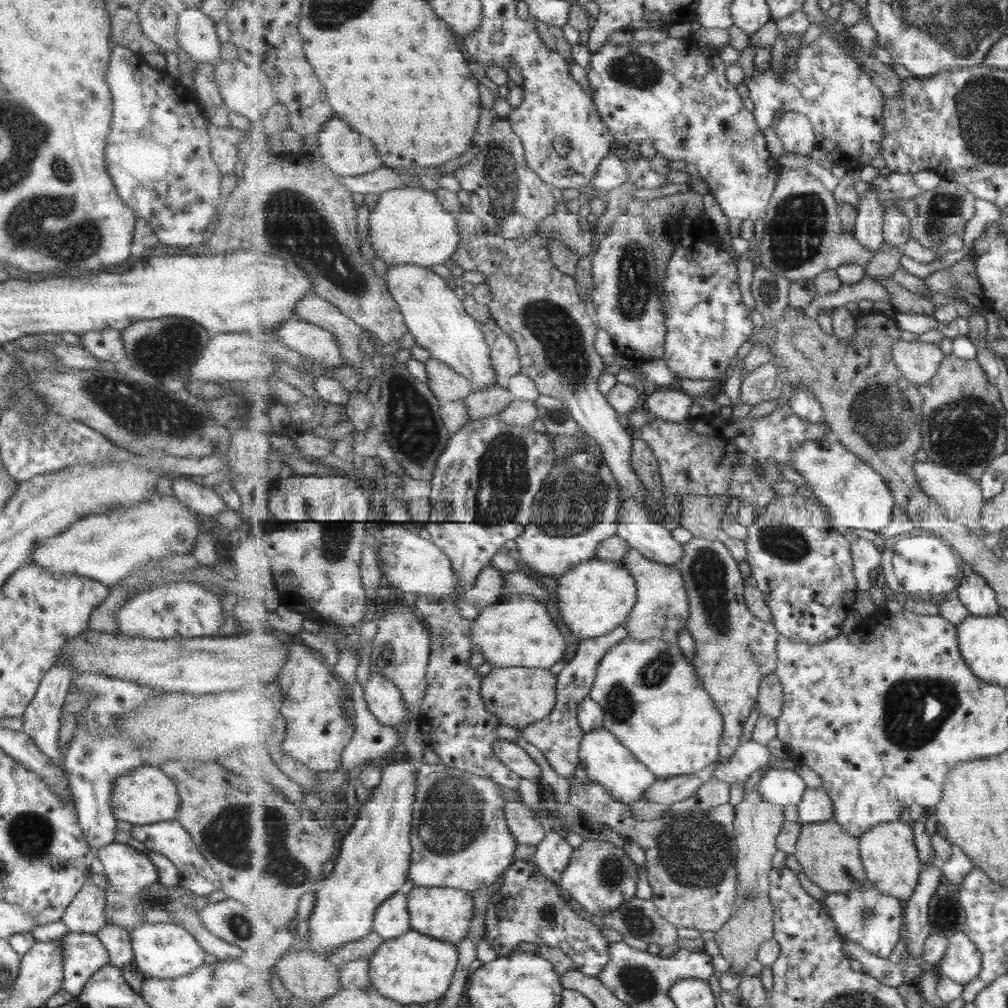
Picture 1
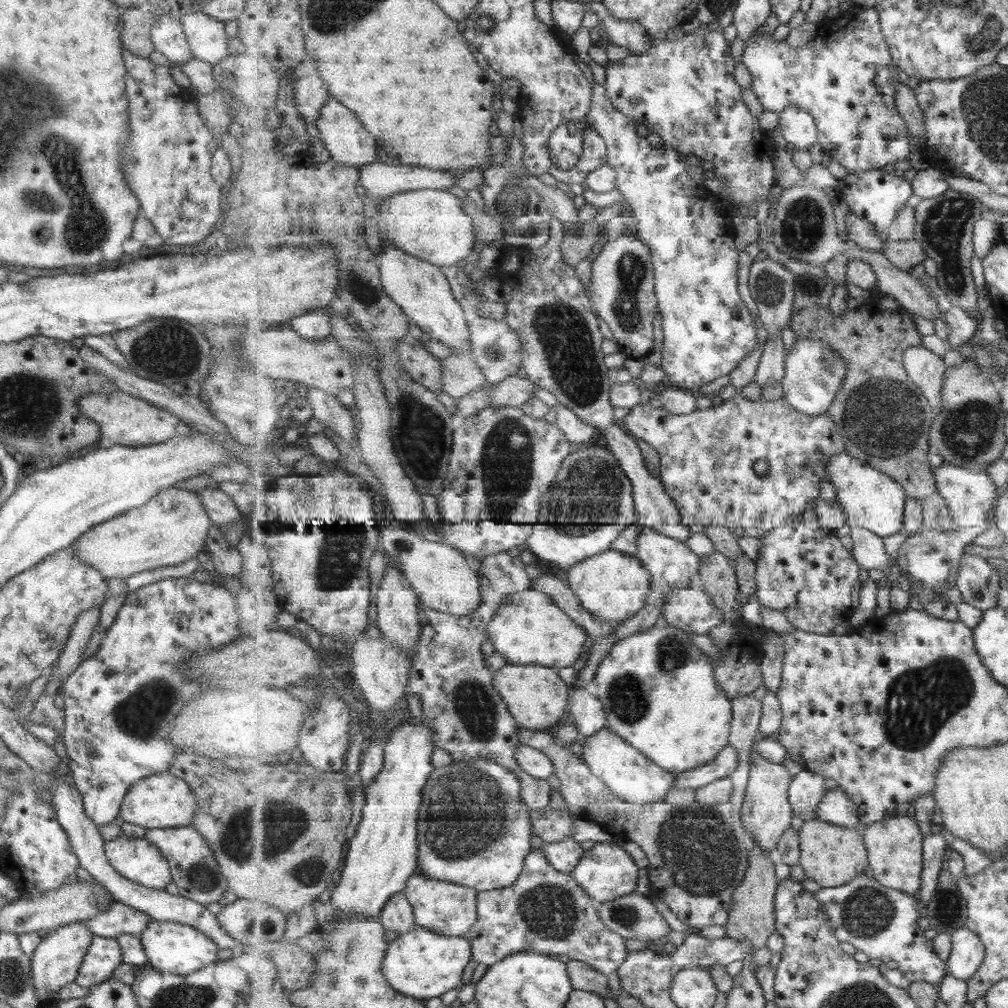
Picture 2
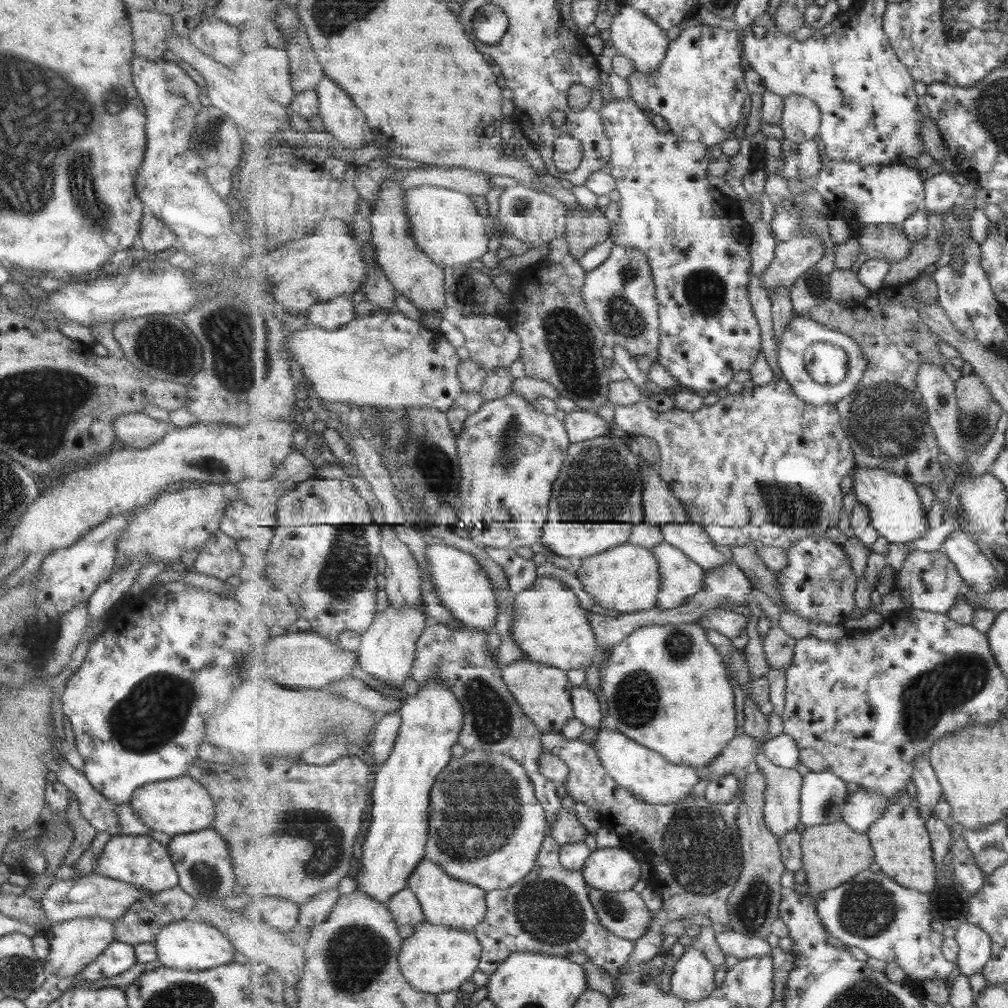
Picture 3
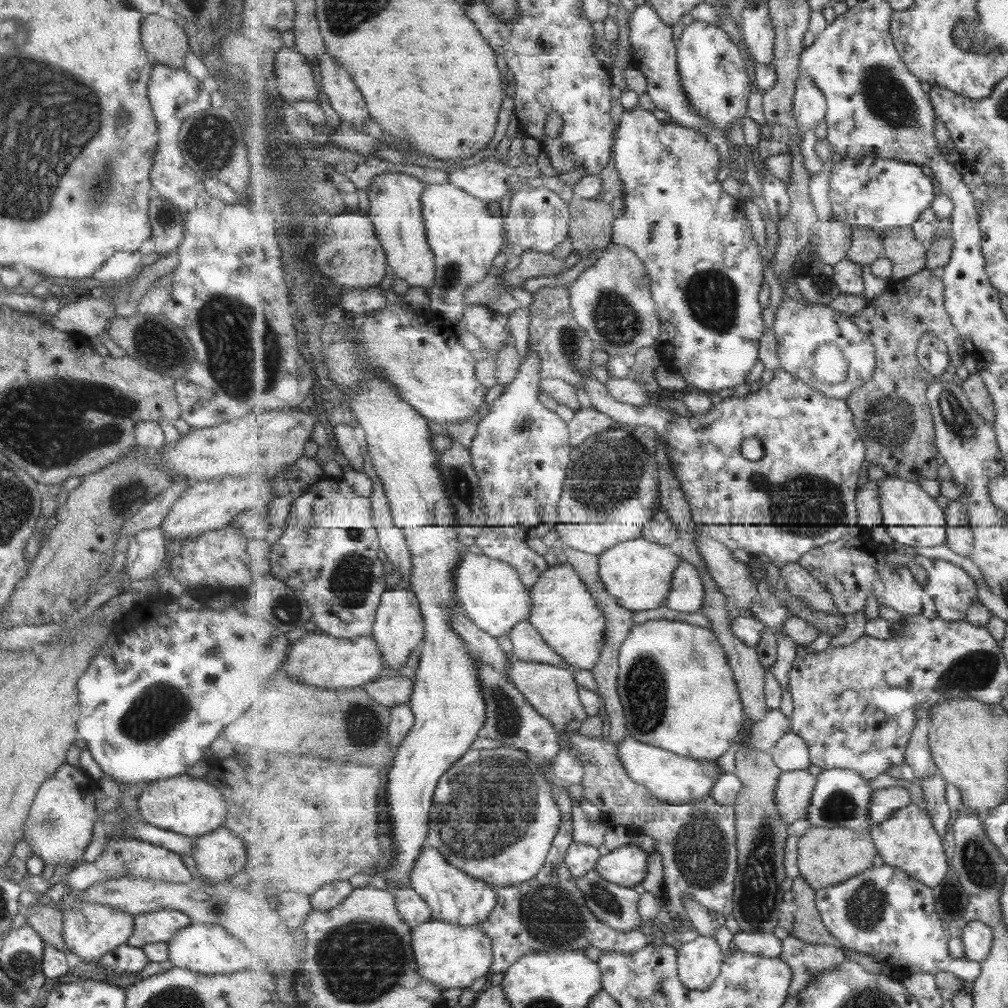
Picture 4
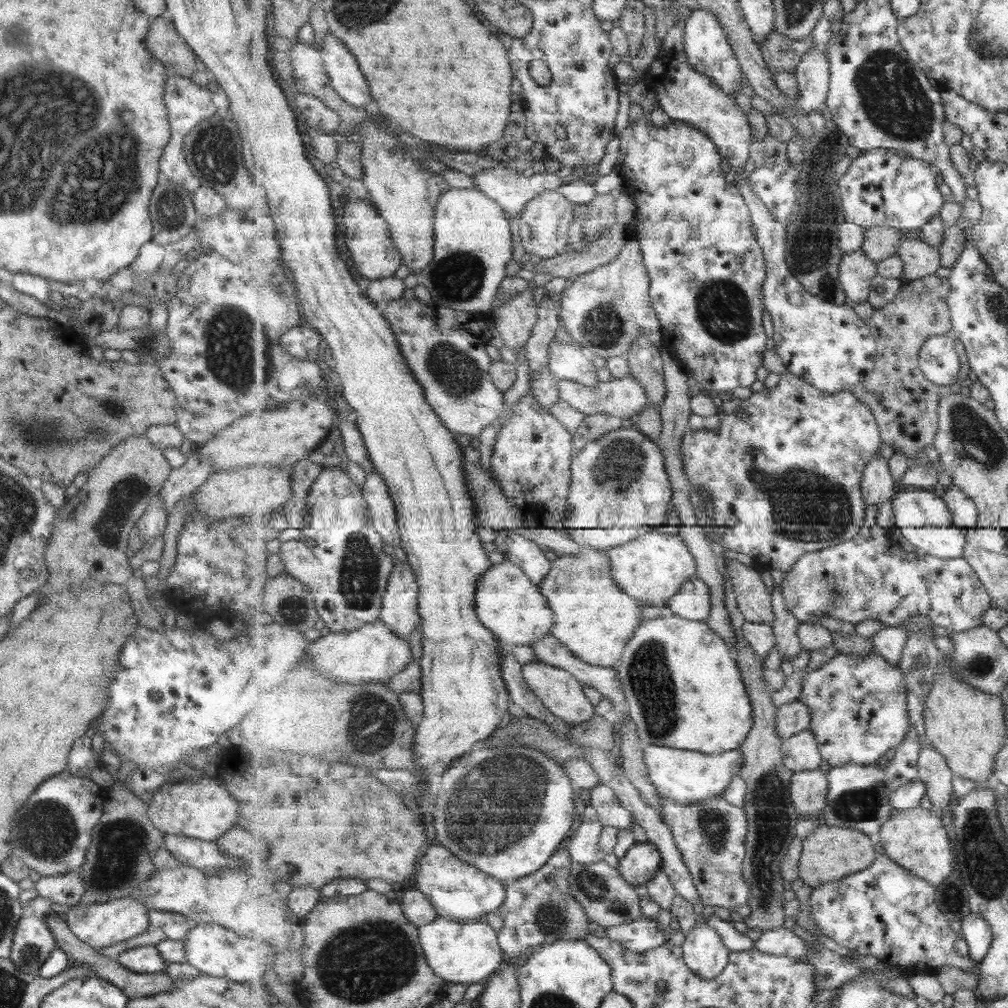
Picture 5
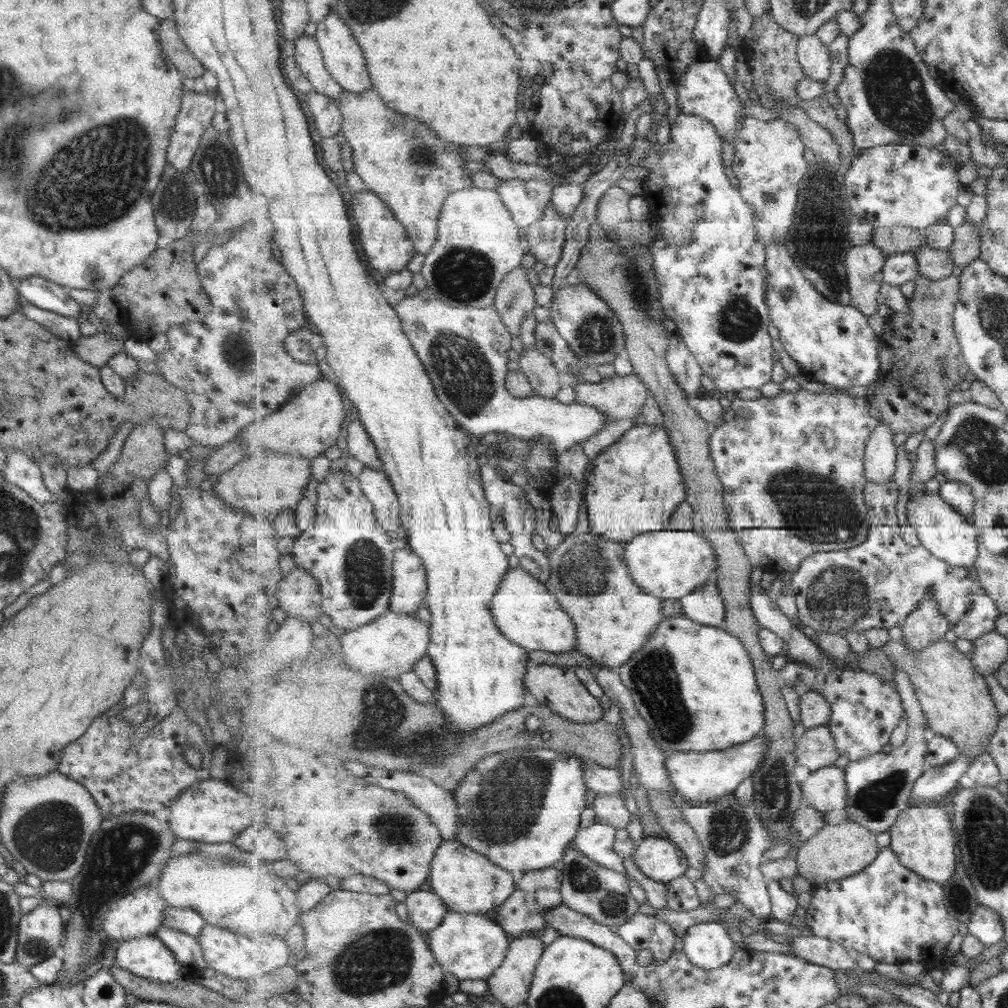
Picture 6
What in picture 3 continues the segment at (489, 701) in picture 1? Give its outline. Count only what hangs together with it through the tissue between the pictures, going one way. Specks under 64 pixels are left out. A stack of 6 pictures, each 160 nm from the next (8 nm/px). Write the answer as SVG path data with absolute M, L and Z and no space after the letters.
M523 659L502 666L502 675L517 702L523 706L527 717L531 718L531 721L544 733L559 733L567 722L575 720L575 706L572 699L575 686L566 670Z

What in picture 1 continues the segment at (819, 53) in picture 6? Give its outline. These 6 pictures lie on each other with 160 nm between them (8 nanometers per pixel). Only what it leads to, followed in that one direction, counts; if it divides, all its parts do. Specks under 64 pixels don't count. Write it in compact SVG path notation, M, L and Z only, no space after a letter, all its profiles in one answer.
M786 112L778 117L775 128L786 152L809 156L813 149L819 147L815 128L805 114Z

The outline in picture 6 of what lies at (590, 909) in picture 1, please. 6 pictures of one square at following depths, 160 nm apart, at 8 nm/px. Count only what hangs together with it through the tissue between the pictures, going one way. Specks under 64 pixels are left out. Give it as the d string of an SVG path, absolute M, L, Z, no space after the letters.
M649 837L636 848L634 862L649 878L668 883L682 877L689 868L683 849L667 838Z

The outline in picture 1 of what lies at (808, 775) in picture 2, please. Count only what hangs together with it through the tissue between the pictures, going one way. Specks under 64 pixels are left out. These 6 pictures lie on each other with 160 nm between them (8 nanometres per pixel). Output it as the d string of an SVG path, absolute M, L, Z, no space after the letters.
M767 768L758 782L762 798L765 798L766 802L779 803L781 806L798 806L808 788L803 778L797 774L797 768Z

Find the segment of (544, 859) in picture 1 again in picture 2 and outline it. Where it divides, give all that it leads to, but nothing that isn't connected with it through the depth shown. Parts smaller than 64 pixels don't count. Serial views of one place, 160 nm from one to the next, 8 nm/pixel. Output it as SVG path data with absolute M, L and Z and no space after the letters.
M572 836L563 839L561 842L544 842L541 847L555 870L562 871L565 874L572 873L576 869L586 852L583 850L581 842L577 842Z

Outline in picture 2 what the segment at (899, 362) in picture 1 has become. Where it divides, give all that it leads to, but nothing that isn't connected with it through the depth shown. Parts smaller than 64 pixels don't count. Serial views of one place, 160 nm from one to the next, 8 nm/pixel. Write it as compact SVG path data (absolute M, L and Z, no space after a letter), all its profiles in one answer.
M922 345L910 346L905 352L905 367L938 415L943 406L943 384L946 381L947 366L943 357Z

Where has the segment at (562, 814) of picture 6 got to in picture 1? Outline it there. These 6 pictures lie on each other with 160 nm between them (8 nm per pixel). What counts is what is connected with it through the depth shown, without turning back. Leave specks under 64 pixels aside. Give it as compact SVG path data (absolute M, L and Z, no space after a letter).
M446 766L442 771L429 773L424 777L421 776L418 778L418 789L416 790L416 803L414 806L414 820L412 822L413 832L411 833L410 838L412 846L414 847L414 864L410 867L410 885L425 887L445 886L451 887L452 889L459 888L474 892L475 890L479 890L479 888L484 889L486 886L495 884L497 880L503 880L504 874L509 870L511 865L515 864L515 861L513 862L513 856L515 856L518 842L514 837L513 830L510 829L509 822L507 822L506 808L504 808L504 806L509 801L505 801L505 798L501 796L501 792L497 785L501 784L495 782L493 778L477 776L476 774L471 774L465 770L451 768L449 766Z

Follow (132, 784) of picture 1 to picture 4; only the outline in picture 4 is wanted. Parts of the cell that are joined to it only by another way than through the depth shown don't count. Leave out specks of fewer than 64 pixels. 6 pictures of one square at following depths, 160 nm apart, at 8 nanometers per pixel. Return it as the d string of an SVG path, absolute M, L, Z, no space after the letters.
M183 775L151 781L141 786L135 801L138 816L147 824L194 838L209 834L219 827L226 811L225 801L209 782Z

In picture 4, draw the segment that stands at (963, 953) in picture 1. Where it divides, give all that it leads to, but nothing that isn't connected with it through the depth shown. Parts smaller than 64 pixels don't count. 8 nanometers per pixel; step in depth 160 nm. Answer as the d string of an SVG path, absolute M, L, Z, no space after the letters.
M969 921L963 928L961 937L967 959L975 962L987 960L994 945L994 930L986 922Z

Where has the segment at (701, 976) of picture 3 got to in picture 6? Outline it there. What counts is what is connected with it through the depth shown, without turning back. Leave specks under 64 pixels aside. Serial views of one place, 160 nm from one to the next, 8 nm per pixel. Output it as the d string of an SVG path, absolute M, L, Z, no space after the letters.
M721 922L690 926L680 947L695 966L705 970L715 970L729 964L738 949L730 931Z

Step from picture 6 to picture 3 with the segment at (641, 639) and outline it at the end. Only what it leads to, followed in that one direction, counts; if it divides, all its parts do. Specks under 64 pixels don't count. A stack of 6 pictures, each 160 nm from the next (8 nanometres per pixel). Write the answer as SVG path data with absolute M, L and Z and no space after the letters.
M538 578L536 584L516 596L513 639L525 651L526 659L561 670L584 669L594 664L599 649L591 612L579 606L577 594L554 578Z

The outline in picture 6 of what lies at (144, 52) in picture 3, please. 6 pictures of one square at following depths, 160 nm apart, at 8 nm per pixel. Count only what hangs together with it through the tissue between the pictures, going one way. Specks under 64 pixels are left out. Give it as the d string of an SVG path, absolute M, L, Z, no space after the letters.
M160 19L158 41L163 56L176 69L185 82L189 82L203 74L203 65L187 50L179 38L174 19Z

